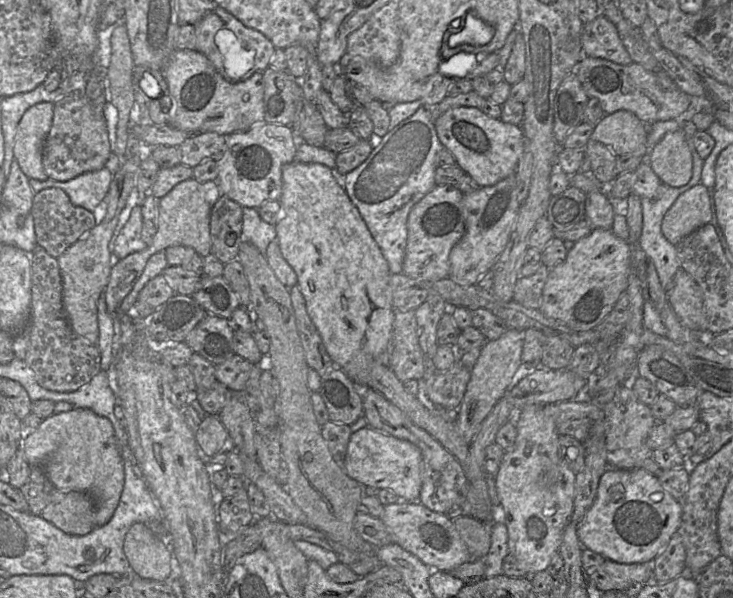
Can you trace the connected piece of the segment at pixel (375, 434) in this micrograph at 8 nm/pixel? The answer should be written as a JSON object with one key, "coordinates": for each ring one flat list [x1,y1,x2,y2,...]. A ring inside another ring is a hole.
{"coordinates":[[366,427,352,433,342,467,364,487,392,490,400,501,417,502,422,485,422,455,413,443]]}

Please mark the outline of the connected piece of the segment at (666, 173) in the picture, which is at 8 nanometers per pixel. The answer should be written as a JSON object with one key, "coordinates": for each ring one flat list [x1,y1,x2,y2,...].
{"coordinates":[[682,129,667,133,656,144,650,166,661,182,671,187,681,187,690,181,693,159]]}

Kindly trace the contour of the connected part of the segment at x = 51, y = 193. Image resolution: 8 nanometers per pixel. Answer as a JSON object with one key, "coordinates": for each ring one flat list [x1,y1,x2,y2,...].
{"coordinates":[[47,188,36,193,32,215,38,247,43,248,57,260,70,246,96,226,93,212,73,205,68,195,60,188]]}

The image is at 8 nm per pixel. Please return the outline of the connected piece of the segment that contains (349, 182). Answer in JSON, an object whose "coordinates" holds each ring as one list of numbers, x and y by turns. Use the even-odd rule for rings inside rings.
{"coordinates":[[420,107,382,138,375,138,372,134,369,140,373,149,368,158,342,177,348,197,380,247,392,274,402,273,409,212,436,186,437,154,444,146,438,138,430,114,430,107]]}

